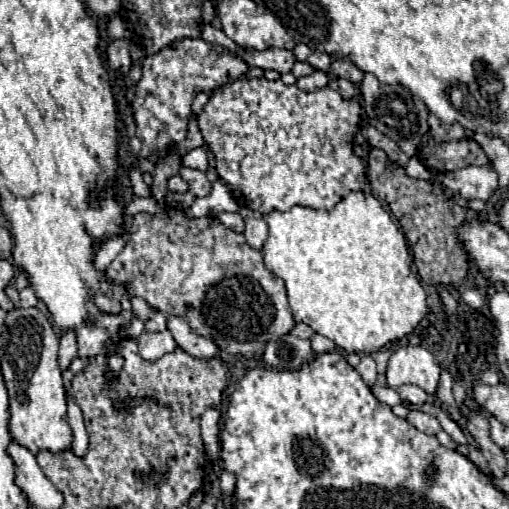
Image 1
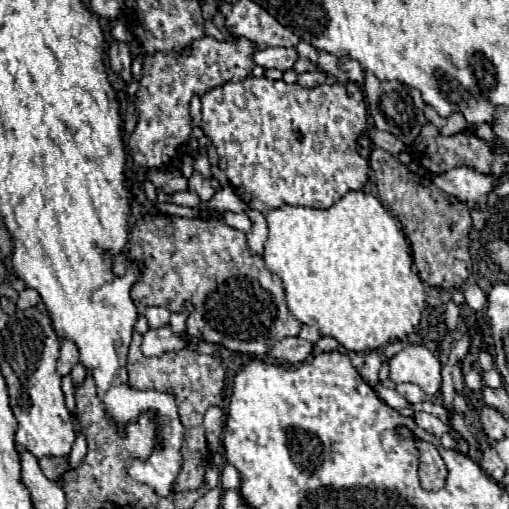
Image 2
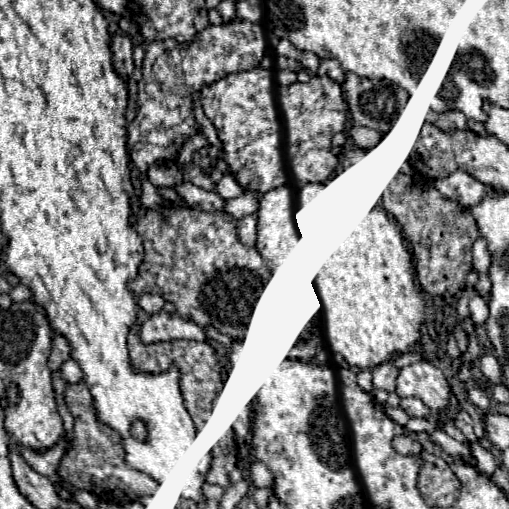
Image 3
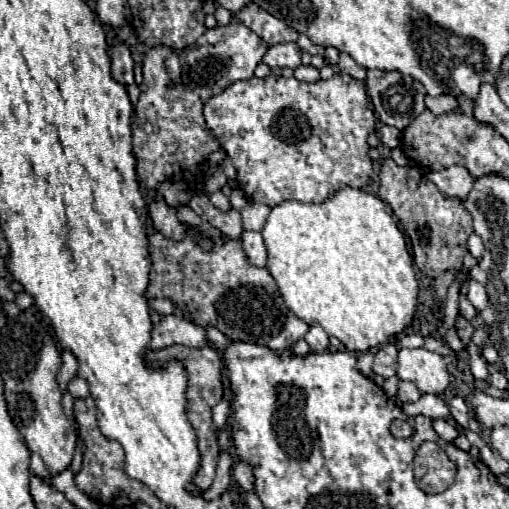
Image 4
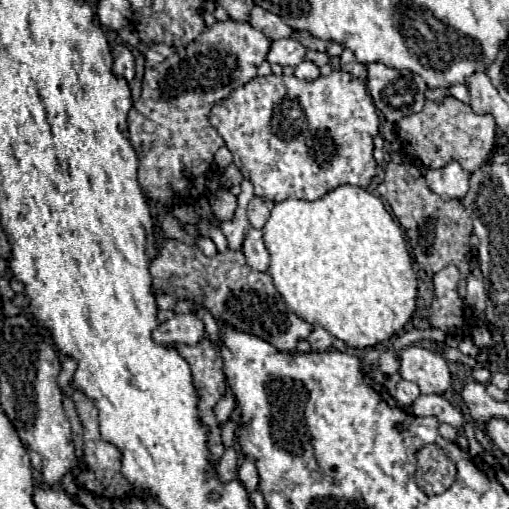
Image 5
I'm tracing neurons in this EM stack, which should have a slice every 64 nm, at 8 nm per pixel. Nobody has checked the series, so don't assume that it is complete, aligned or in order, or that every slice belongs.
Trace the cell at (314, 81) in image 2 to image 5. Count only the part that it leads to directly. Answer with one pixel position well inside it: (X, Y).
(307, 70)

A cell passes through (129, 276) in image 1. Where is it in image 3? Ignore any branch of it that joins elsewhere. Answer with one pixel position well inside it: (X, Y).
(192, 258)

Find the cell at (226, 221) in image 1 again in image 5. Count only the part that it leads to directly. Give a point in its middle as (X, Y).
(260, 209)

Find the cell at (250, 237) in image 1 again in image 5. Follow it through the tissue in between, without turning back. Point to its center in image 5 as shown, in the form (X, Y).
(258, 257)

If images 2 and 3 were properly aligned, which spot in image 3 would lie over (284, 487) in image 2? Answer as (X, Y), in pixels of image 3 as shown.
(313, 489)

